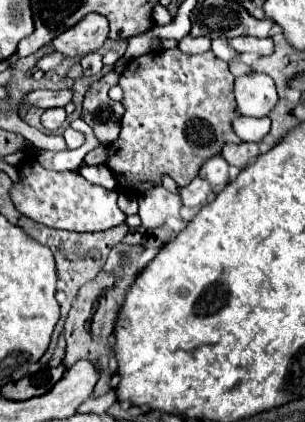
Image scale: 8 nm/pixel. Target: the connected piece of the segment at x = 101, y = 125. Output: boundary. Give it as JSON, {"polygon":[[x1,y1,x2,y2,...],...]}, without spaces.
{"polygon":[[109,71,107,75,103,75,99,81,95,81,87,93,85,93,85,101,83,101,83,115,81,119,85,119,87,125,93,127,97,139,103,145,109,145,117,139,119,135,119,121,121,121,121,109,123,105,109,99,109,89,119,81,119,73,117,71]]}

